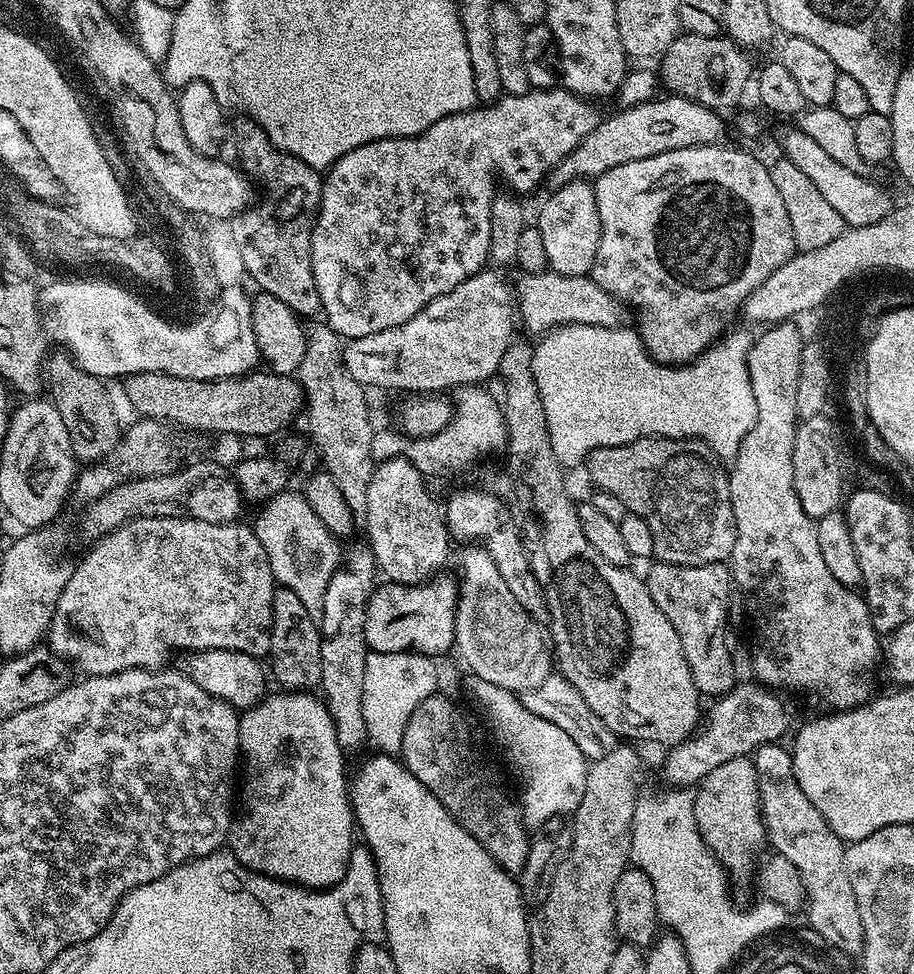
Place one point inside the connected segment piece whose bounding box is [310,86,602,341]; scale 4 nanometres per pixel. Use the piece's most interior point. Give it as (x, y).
(402, 220)

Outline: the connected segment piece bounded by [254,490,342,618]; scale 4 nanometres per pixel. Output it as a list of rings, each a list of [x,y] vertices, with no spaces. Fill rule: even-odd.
[[[295,490],[279,492],[270,498],[254,523],[254,531],[258,542],[262,542],[262,550],[266,550],[272,579],[277,585],[284,585],[294,590],[312,616],[319,617],[323,610],[323,595],[331,576],[342,564],[342,545],[326,526],[322,526],[322,518],[314,514],[310,508],[307,495],[300,496]]]

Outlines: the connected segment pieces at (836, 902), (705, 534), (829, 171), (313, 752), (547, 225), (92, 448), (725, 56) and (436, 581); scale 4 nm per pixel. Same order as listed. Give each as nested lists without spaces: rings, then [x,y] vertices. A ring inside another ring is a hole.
[[[783,743],[763,744],[758,746],[751,757],[752,765],[758,778],[760,791],[760,813],[764,819],[764,830],[767,843],[775,855],[794,862],[796,873],[804,884],[806,897],[807,927],[816,931],[824,939],[825,945],[831,946],[837,953],[845,952],[848,956],[859,957],[864,951],[864,931],[862,930],[862,914],[858,914],[858,898],[854,898],[854,886],[850,886],[850,874],[846,874],[845,841],[838,839],[830,830],[826,818],[818,814],[818,806],[810,802],[794,779],[792,754]]]
[[[657,436],[613,448],[599,448],[588,455],[588,476],[601,492],[622,498],[629,512],[646,518],[654,534],[652,556],[661,564],[702,566],[727,561],[734,550],[736,519],[730,502],[729,469],[703,440],[671,440]]]
[[[792,126],[792,129],[781,138],[780,144],[784,147],[783,159],[794,162],[794,166],[802,170],[802,174],[821,191],[826,202],[842,216],[845,225],[849,227],[872,225],[892,211],[894,201],[880,185],[864,177],[863,173],[854,172],[835,161],[818,142],[814,141],[814,138],[800,131],[799,127]]]
[[[276,690],[276,693],[265,695],[255,708],[249,708],[240,716],[240,755],[242,757],[242,784],[244,789],[238,792],[238,811],[235,813],[232,828],[228,831],[227,847],[250,870],[260,872],[264,876],[272,876],[275,880],[286,880],[298,884],[302,888],[323,890],[337,884],[348,872],[348,859],[354,847],[354,813],[350,799],[350,780],[344,777],[344,760],[346,753],[340,748],[335,722],[331,718],[328,705],[319,695],[311,691]]]
[[[577,178],[560,188],[547,193],[548,201],[540,208],[540,217],[534,220],[534,227],[542,234],[542,243],[546,249],[548,268],[558,274],[567,276],[586,276],[596,264],[596,255],[600,245],[600,219],[595,187],[587,179]]]
[[[64,350],[53,351],[47,357],[44,379],[47,395],[58,414],[62,414],[62,423],[66,425],[66,434],[70,434],[72,439],[72,453],[76,455],[77,461],[89,465],[109,459],[121,442],[122,424],[120,428],[120,416],[104,389],[105,381],[76,364]]]
[[[693,32],[681,34],[677,36],[665,51],[663,56],[659,57],[658,64],[658,80],[661,85],[664,84],[669,93],[673,96],[684,96],[688,100],[696,100],[702,106],[714,108],[717,110],[725,110],[724,108],[732,108],[744,96],[744,91],[749,91],[750,81],[754,76],[754,67],[752,68],[752,60],[745,49],[740,48],[734,41],[729,40],[727,35],[719,36],[699,36]]]
[[[435,576],[422,585],[379,585],[372,593],[365,612],[365,640],[367,647],[378,653],[419,652],[439,657],[455,645],[456,610],[459,600],[457,579]]]

